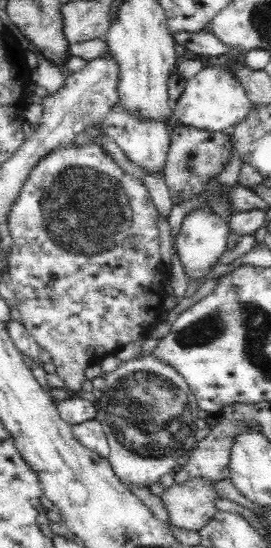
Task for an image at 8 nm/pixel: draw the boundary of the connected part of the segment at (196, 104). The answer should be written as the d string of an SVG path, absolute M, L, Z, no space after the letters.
M223 65L203 66L196 75L187 79L183 94L173 108L173 119L176 124L222 132L243 120L251 112L251 106L246 90L235 79L231 69Z

